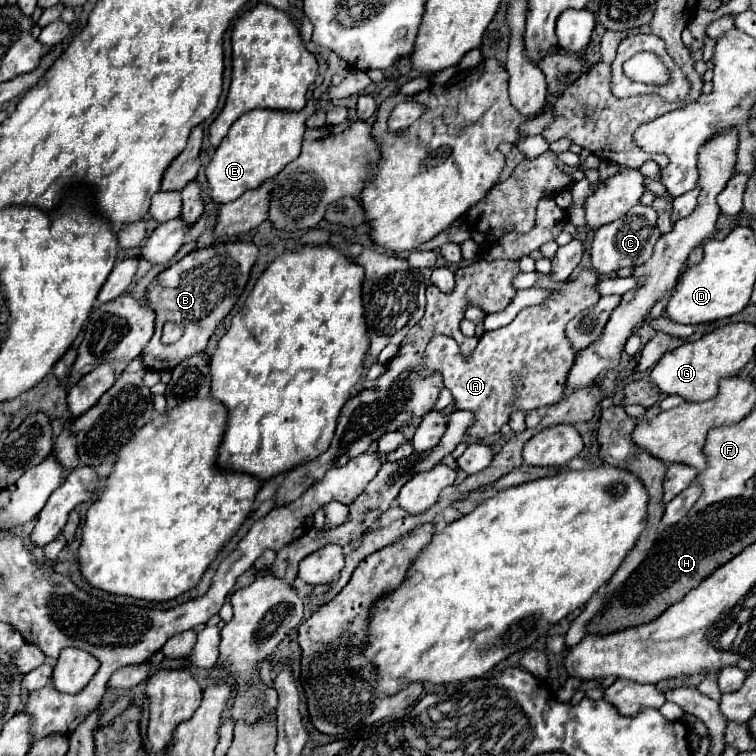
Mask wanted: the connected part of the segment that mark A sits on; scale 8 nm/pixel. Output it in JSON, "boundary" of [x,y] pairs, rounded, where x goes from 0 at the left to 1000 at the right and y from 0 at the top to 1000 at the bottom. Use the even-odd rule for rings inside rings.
{"boundary":[[[769,360],[763,370],[734,384],[731,397],[692,407],[673,431],[642,439],[620,476],[612,476],[599,447],[575,444],[567,452],[562,479],[557,484],[560,495],[581,489],[589,503],[589,513],[594,513],[602,526],[602,537],[631,548],[628,563],[620,566],[623,577],[642,579],[660,571],[679,542],[700,545],[713,537],[737,534],[745,526],[747,497],[761,474],[761,463],[753,447],[747,447],[747,431],[755,421],[761,421],[761,415],[792,397],[792,389],[784,384],[787,376],[790,365],[784,360]]]}

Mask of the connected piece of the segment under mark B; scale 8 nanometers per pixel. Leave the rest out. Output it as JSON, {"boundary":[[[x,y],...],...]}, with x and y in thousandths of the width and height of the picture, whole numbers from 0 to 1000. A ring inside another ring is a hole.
{"boundary":[[[287,320],[274,328],[250,333],[245,341],[218,354],[194,381],[194,405],[205,413],[205,442],[189,460],[189,479],[194,489],[229,489],[253,468],[269,466],[284,431],[303,415],[319,392],[332,352],[340,344],[340,325],[327,320]],[[218,426],[242,431],[242,444],[229,455],[213,455],[213,434]]]}

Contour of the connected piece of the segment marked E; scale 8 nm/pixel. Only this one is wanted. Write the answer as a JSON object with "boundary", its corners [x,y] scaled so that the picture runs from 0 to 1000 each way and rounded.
{"boundary":[[[409,132],[406,140],[396,148],[369,148],[369,146],[335,146],[319,153],[295,183],[292,193],[284,198],[276,220],[274,238],[279,246],[279,259],[284,267],[308,267],[321,254],[345,246],[353,235],[369,230],[385,212],[393,209],[398,198],[398,183],[403,175],[403,161],[419,146],[417,132]]]}

